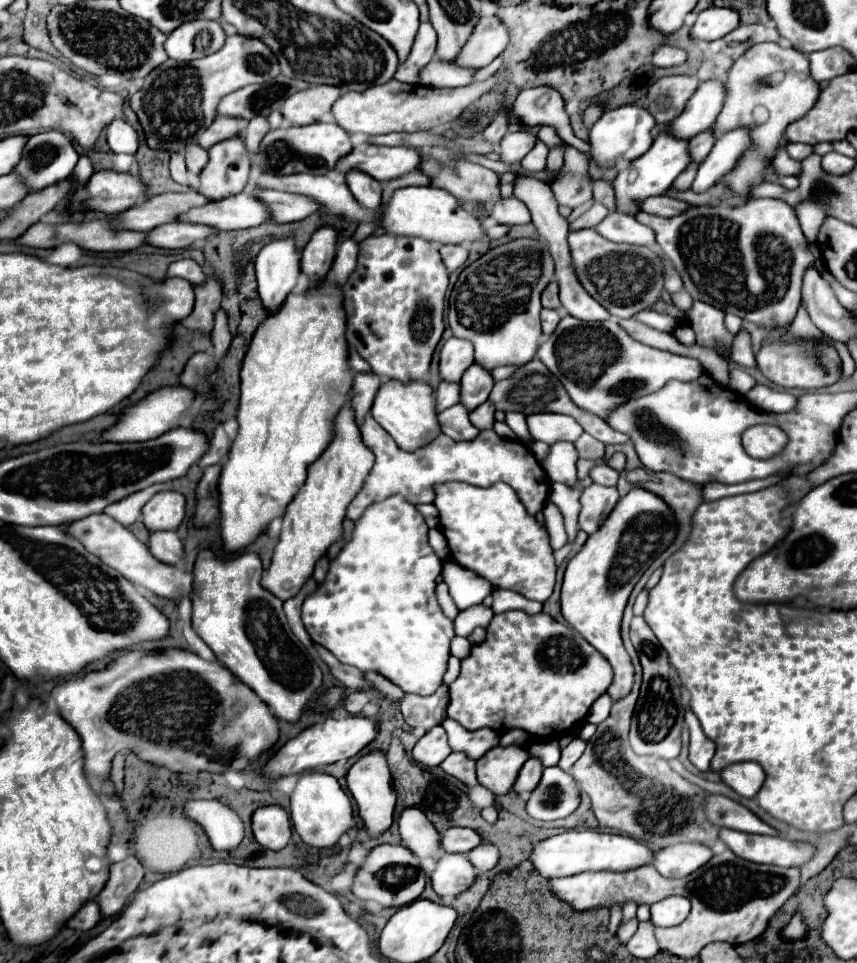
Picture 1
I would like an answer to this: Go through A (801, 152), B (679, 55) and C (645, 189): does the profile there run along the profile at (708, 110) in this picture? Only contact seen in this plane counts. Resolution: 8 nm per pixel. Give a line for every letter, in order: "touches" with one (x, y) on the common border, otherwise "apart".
A: apart
B: apart
C: touches (673, 135)

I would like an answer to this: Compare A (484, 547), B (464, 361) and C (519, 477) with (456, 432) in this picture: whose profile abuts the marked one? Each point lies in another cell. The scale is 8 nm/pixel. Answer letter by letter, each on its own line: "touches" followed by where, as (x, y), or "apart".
A: apart
B: apart
C: touches (459, 440)

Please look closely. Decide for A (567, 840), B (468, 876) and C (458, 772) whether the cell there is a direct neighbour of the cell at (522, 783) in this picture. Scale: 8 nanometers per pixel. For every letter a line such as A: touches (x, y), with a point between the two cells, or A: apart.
A: apart
B: apart
C: apart

